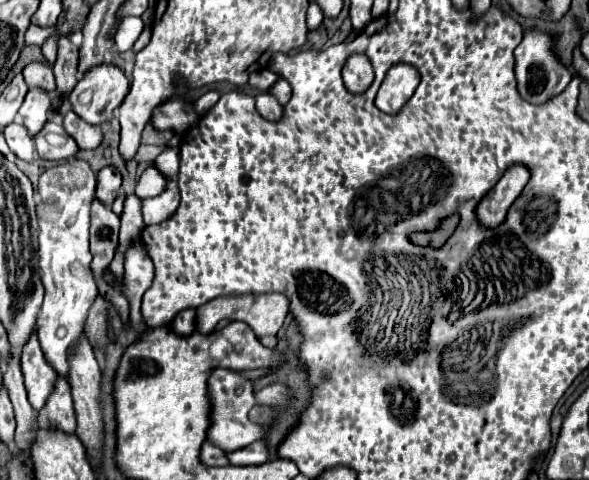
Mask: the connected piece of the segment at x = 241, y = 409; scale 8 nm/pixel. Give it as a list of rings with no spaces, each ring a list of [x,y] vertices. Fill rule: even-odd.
[[[218,367],[208,379],[208,397],[212,413],[210,413],[210,427],[206,433],[206,441],[214,443],[224,451],[236,451],[262,437],[262,427],[254,425],[248,418],[251,408],[256,404],[285,407],[290,400],[290,389],[284,384],[275,383],[256,393],[251,379],[242,377],[231,369]]]

